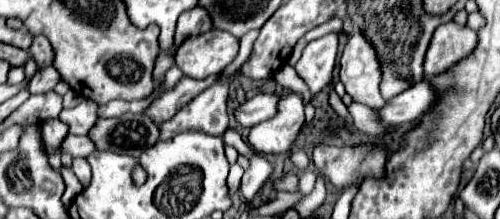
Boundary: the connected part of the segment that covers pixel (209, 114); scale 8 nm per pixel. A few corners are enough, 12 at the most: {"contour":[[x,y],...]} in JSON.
{"contour":[[212,84],[174,118],[158,140],[186,130],[222,136],[228,128],[228,84]]}

